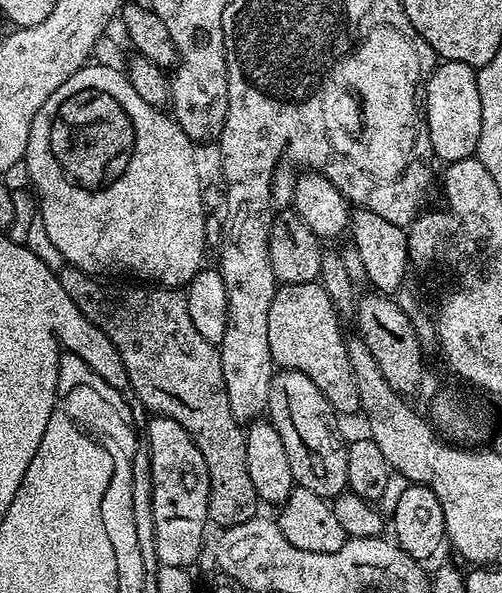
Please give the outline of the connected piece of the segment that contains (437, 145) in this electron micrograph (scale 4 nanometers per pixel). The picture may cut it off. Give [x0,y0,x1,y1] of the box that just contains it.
[423,60,482,163]

